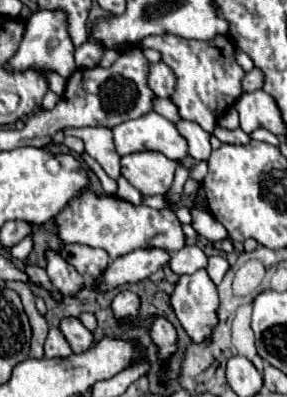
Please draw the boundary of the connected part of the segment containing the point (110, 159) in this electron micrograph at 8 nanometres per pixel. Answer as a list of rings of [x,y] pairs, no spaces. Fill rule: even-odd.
[[[67,128],[63,130],[63,134],[79,136],[85,142],[85,152],[101,164],[109,178],[117,180],[121,176],[121,158],[115,152],[109,128]]]

